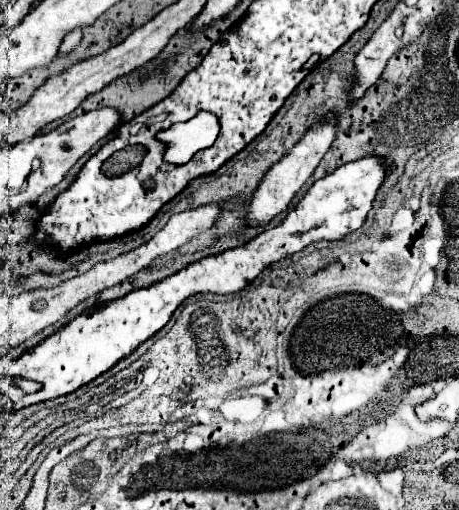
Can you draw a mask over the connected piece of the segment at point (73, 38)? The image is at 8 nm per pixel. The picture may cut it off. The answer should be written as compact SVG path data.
M75 29L75 31L71 31L65 39L63 39L63 43L61 43L61 49L59 49L59 53L63 53L63 55L69 55L77 45L79 45L79 41L81 41L81 29Z

